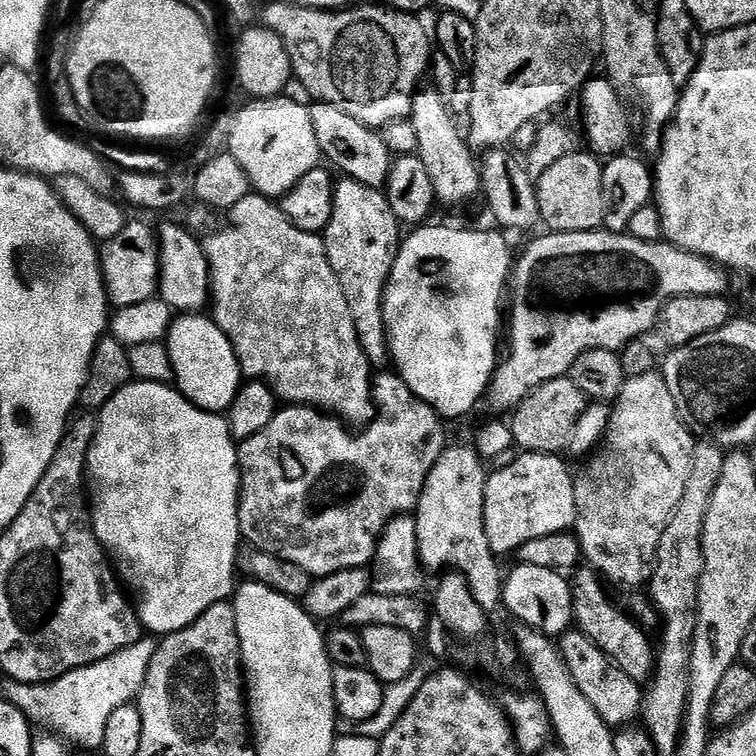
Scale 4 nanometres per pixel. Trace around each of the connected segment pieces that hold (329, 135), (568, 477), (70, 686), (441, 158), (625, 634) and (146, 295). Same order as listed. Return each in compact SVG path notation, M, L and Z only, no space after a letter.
M316 102L309 107L308 113L314 122L320 155L326 158L333 169L341 168L347 179L357 180L371 188L383 189L387 185L394 154L388 149L383 135L377 129L368 128L362 122L350 118L350 114L338 110L338 106Z
M526 452L517 455L516 461L505 468L497 468L488 476L484 491L484 525L486 538L490 538L490 550L497 554L515 553L534 538L546 538L550 534L566 532L576 527L576 499L574 498L574 472L560 461L561 457L546 452Z
M142 638L138 642L134 642L134 646L110 654L85 668L68 672L64 676L59 676L57 680L50 680L46 684L23 684L17 680L8 680L5 683L4 692L2 692L3 699L10 701L18 710L22 710L22 714L27 716L33 725L41 724L39 726L41 729L51 730L69 745L77 744L80 748L99 749L104 743L106 721L109 720L110 714L114 714L114 710L118 710L118 706L133 703L144 689L146 674L150 670L150 662L154 658L157 645L155 639L148 639L152 638Z
M424 86L412 100L414 134L418 134L420 161L430 170L430 180L434 182L437 201L448 204L464 204L481 195L481 165L477 153L468 143L465 133L460 133L457 117L453 115L449 101L435 86Z
M580 566L571 573L572 619L575 627L594 646L598 646L622 670L622 674L630 674L630 678L644 682L651 677L656 666L654 644L648 641L643 627L623 607L612 604L610 597L604 593L605 581L599 572L591 566Z
M135 218L129 219L122 234L114 234L114 238L103 241L99 245L100 269L104 274L104 289L108 291L108 302L113 309L126 306L138 306L138 302L146 302L157 295L160 286L160 241L154 228L143 224Z

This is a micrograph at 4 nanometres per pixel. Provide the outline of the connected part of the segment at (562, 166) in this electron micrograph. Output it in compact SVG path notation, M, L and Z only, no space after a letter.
M581 150L570 158L561 158L542 178L535 181L538 194L540 218L545 229L553 232L595 232L604 228L604 195L602 194L602 174L604 164L591 151Z

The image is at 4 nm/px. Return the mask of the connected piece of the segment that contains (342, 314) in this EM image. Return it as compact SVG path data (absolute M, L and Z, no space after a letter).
M250 194L246 198L242 198L242 202L238 202L238 206L234 206L230 210L230 216L232 216L232 224L226 225L225 228L218 229L219 227L217 227L207 237L209 240L203 241L203 246L208 259L210 277L210 316L224 331L228 341L232 343L232 348L236 351L236 357L240 363L241 373L248 380L263 380L275 393L277 401L283 402L285 405L319 408L325 413L343 420L349 426L371 424L376 415L376 406L372 402L374 369L369 364L362 346L356 340L354 318L350 318L350 306L346 306L346 294L342 294L342 286L330 266L330 258L326 254L323 239L315 232L298 230L298 226L294 226L294 222L290 222L290 218L286 218L286 214L280 209L280 205L275 199L259 194Z

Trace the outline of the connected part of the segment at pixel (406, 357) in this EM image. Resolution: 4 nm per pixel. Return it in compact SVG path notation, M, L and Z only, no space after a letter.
M432 226L417 227L413 236L403 237L384 291L384 321L395 371L418 398L425 400L441 418L451 421L474 411L476 400L485 399L492 383L498 363L496 343L502 340L500 303L506 300L514 255L508 249L509 237L500 230L471 232L468 228L428 227Z

